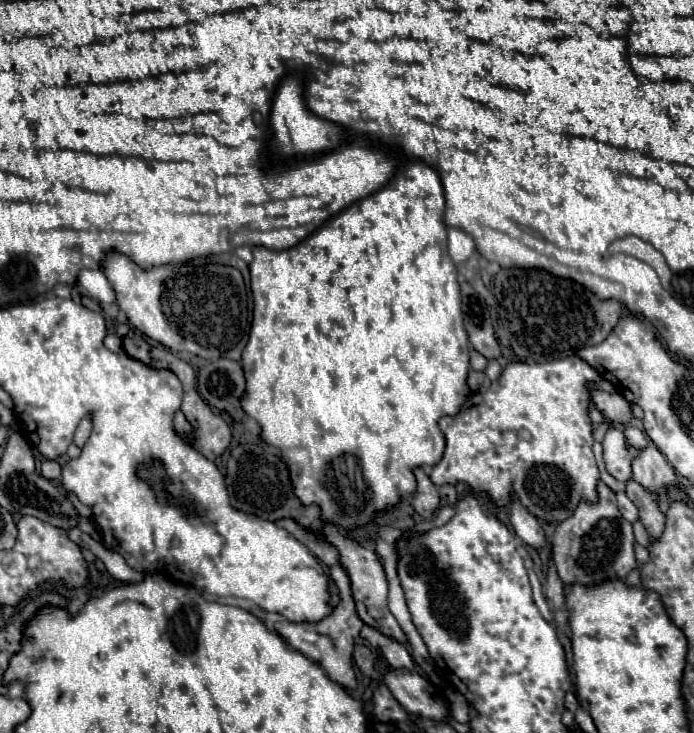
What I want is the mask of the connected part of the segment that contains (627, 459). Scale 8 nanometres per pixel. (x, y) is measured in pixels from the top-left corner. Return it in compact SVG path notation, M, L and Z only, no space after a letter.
M612 427L608 429L606 437L604 437L604 461L606 461L606 471L626 483L628 479L632 479L632 455L626 447L626 437L620 429Z

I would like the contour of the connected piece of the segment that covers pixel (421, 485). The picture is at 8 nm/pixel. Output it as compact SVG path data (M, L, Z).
M414 469L414 473L418 479L418 491L416 491L414 499L410 499L410 503L424 519L432 519L436 509L440 507L440 493L434 487L434 483L428 479L424 469Z

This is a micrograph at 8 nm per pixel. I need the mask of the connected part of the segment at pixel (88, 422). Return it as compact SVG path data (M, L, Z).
M88 415L86 419L80 421L80 425L78 425L78 429L76 429L76 435L74 435L74 443L76 443L78 447L82 447L82 445L88 441L90 431L92 431L92 417Z

